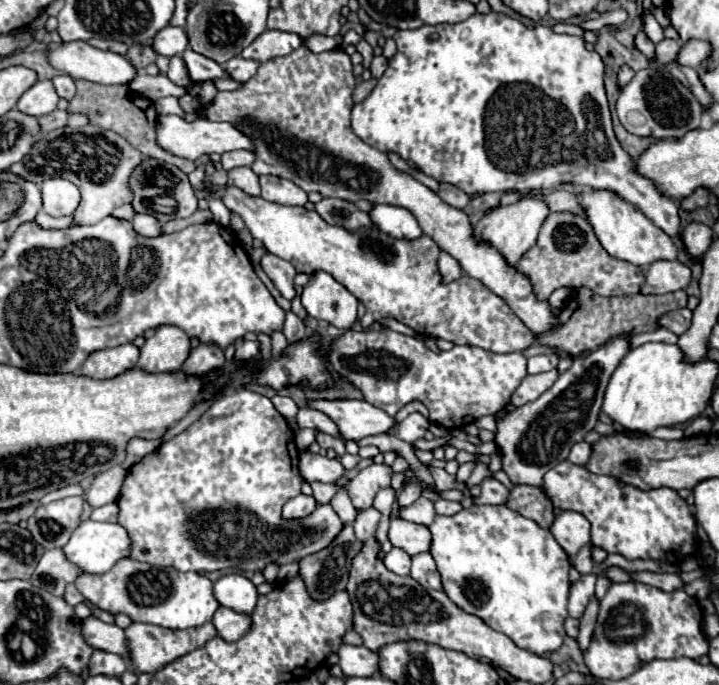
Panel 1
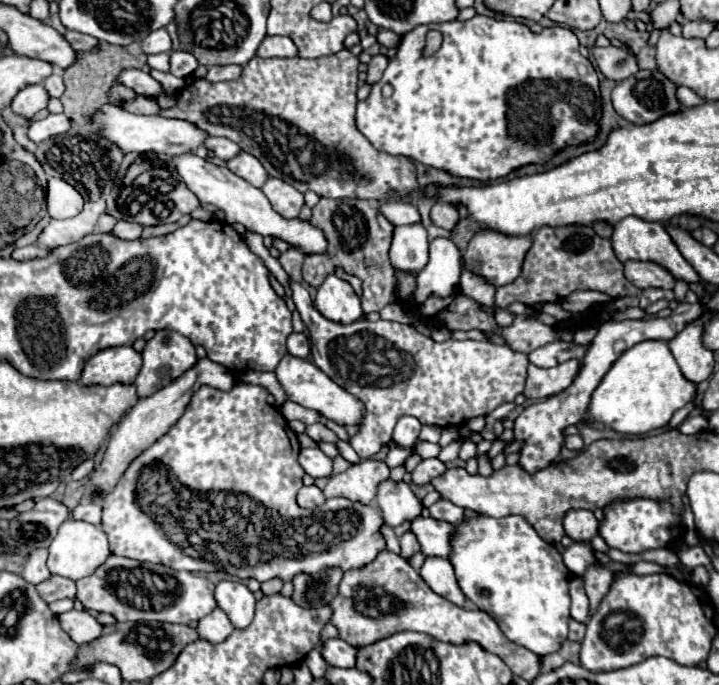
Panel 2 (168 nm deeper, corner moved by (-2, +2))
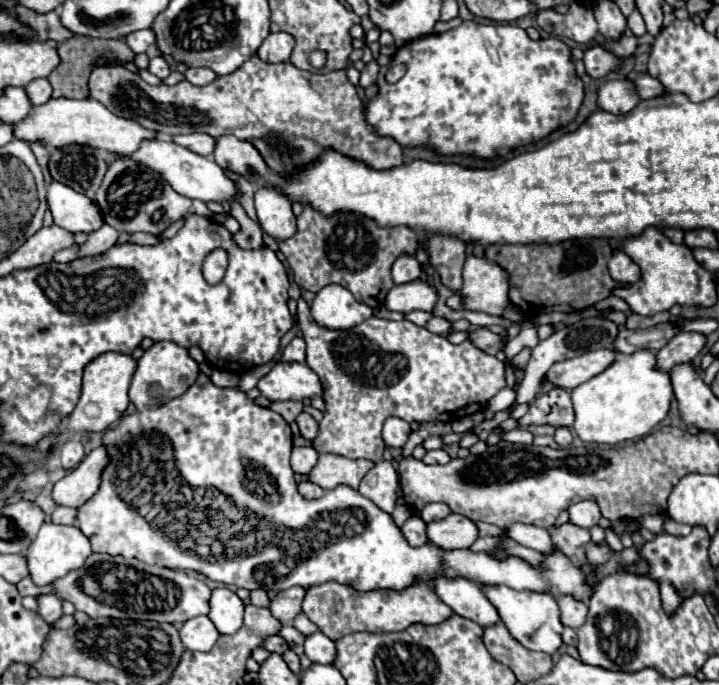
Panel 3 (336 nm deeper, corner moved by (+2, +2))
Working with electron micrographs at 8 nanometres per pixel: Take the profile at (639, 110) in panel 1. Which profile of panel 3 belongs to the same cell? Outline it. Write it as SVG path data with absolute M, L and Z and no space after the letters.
M631 79L609 81L599 89L599 107L613 115L623 115L641 103L637 87Z

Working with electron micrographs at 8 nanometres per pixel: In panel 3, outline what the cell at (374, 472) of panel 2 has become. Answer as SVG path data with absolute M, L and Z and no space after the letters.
M323 453L319 455L319 463L315 465L313 473L309 473L309 481L325 491L335 489L337 485L349 485L353 489L359 489L361 479L369 469L373 469L373 465L373 461L365 459L353 461L335 453Z

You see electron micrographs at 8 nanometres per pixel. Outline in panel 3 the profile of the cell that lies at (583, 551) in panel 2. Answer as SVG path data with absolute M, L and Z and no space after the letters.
M521 523L511 525L507 529L507 535L511 539L515 539L519 545L531 547L531 549L543 553L543 555L553 555L557 551L549 531L541 529L541 527L535 527L535 525L521 525Z

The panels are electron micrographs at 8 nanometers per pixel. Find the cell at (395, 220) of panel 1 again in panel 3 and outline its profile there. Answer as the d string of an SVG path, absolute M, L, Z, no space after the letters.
M399 255L397 261L393 263L393 281L399 283L409 283L421 277L421 265L417 263L417 259L413 255Z

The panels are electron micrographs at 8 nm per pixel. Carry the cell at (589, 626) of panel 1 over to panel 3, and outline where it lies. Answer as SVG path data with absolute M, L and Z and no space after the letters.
M565 523L559 529L549 529L555 545L571 559L571 563L583 567L587 565L587 555L585 555L585 547L591 541L589 531L587 529L577 529L575 525Z

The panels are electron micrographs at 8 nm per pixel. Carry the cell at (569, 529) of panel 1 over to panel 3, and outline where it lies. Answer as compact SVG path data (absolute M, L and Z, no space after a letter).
M579 501L569 507L569 523L581 527L581 529L591 529L599 523L601 513L597 509L595 501Z

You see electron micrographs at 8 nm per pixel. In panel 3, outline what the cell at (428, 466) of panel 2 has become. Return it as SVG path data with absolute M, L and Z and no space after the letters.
M437 449L437 451L427 451L425 457L423 457L423 463L425 465L445 465L449 463L451 457L447 455L445 449Z

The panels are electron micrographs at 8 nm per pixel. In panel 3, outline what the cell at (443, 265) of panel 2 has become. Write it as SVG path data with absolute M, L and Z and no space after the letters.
M417 279L411 283L395 285L385 299L385 307L389 311L399 311L399 313L409 313L409 311L433 313L437 301L439 301L437 289L431 287L427 281Z

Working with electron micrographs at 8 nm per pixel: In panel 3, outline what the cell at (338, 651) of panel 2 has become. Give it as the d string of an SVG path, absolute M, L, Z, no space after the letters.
M317 631L317 633L307 637L307 641L305 641L305 655L313 663L331 663L337 657L335 641L331 641L321 631Z

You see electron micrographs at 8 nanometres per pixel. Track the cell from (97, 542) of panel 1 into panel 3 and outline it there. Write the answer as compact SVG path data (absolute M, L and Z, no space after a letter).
M47 521L39 529L37 541L33 541L33 545L29 545L29 549L27 549L27 565L29 565L29 571L31 571L31 579L37 585L47 585L47 583L55 581L55 579L61 579L67 573L71 573L75 569L81 569L81 565L85 565L85 561L89 559L91 553L93 553L91 543L81 533L79 527L57 525L57 523Z

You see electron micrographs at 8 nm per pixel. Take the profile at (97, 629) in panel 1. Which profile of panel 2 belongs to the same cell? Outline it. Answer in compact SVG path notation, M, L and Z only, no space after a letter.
M71 609L67 613L57 615L61 629L75 641L75 643L89 643L101 635L101 627L97 619L87 611Z

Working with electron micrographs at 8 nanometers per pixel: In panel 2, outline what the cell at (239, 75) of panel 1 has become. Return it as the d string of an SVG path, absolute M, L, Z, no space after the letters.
M215 65L215 67L209 67L205 79L207 81L231 81L231 79L237 79L239 75L241 75L239 65Z

